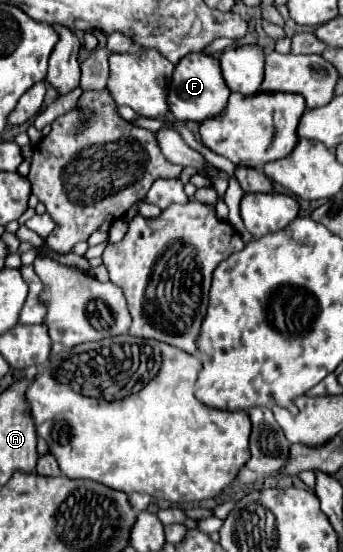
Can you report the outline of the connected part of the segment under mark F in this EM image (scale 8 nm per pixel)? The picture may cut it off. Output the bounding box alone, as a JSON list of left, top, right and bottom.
[168,54,230,122]

